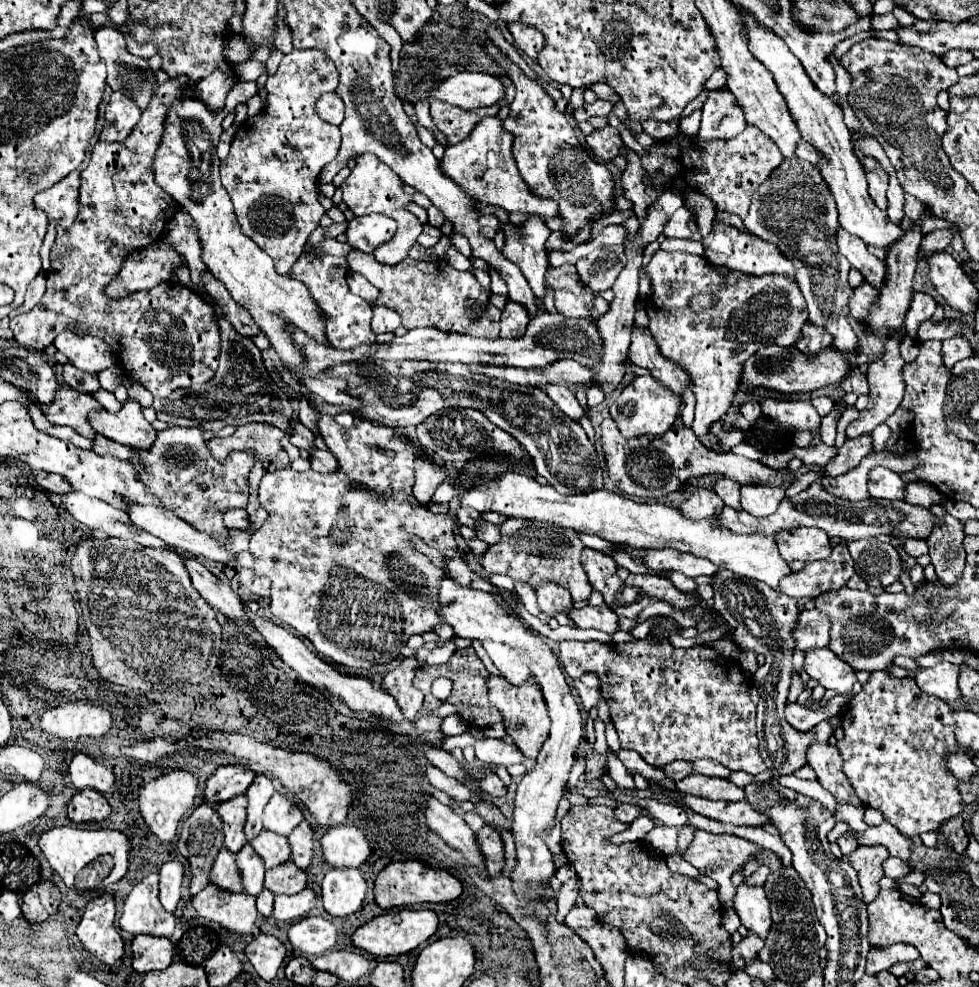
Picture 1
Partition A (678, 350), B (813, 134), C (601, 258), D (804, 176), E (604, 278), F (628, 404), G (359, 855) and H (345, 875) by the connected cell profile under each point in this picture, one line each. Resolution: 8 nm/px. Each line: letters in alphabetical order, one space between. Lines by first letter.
A
B
C E
D
F
G
H

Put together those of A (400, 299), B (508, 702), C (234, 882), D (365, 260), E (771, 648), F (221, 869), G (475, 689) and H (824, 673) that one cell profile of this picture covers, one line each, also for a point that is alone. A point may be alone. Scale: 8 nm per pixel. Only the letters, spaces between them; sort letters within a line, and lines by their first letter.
A D
B
C F
E
G
H

